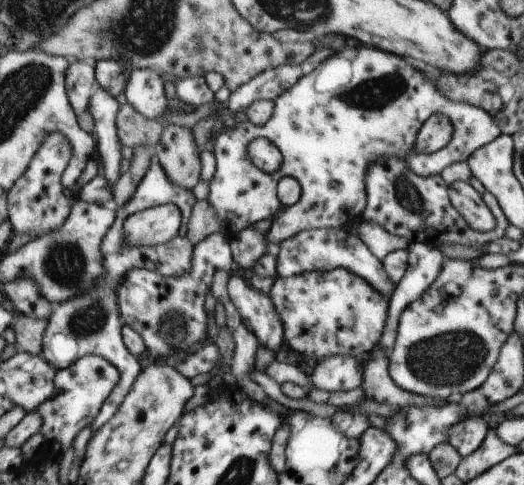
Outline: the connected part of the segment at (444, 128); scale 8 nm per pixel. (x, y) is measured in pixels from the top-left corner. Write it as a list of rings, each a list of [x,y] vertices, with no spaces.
[[[441,114],[430,115],[417,133],[413,153],[435,153],[449,141],[451,132],[449,119]]]

